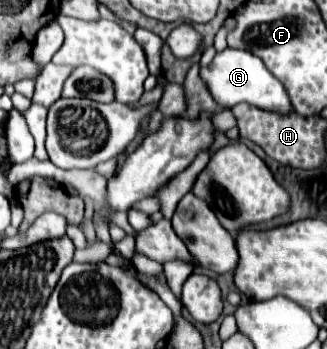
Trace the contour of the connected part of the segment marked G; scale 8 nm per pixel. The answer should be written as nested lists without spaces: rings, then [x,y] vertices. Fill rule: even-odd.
[[[226,48],[222,52],[216,52],[214,60],[208,66],[200,68],[200,78],[206,84],[208,92],[212,94],[214,102],[220,104],[222,108],[232,108],[240,102],[248,102],[252,106],[260,106],[264,110],[276,110],[276,112],[282,112],[282,114],[290,114],[294,110],[286,90],[280,84],[280,80],[276,80],[266,70],[262,60],[254,54],[250,54],[248,50]]]

